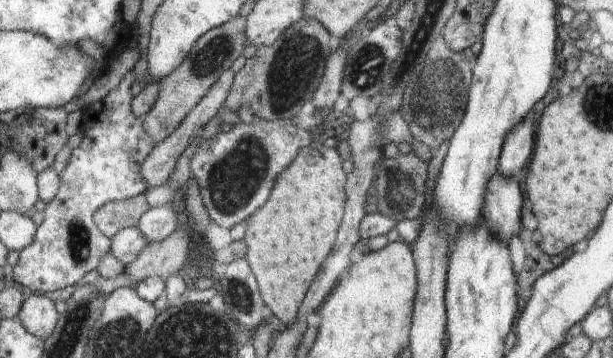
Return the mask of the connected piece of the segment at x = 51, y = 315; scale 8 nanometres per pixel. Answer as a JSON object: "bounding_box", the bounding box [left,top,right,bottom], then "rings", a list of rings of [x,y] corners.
{"bounding_box":[16,295,59,342],"rings":[[[45,295],[26,296],[16,317],[33,335],[43,339],[44,342],[55,332],[59,324],[54,302]]]}

